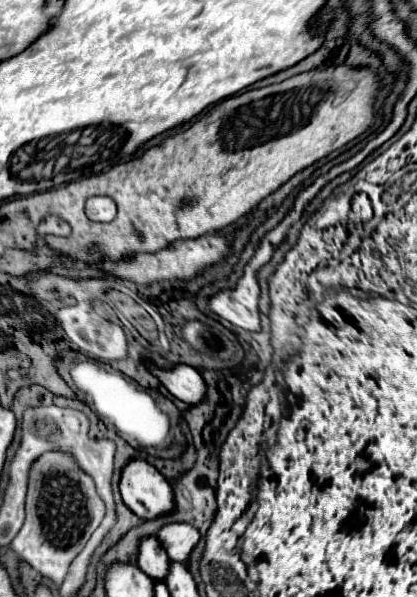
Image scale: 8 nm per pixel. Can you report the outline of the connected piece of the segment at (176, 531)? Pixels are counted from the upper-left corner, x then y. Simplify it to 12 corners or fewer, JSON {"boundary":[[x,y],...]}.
{"boundary":[[172,523],[158,541],[170,561],[188,565],[200,541],[192,525]]}

